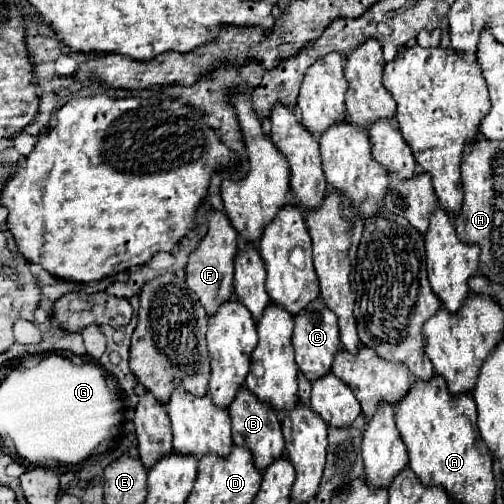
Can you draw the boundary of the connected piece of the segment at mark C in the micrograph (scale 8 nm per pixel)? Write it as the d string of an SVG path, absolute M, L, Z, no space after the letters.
M320 297L310 301L310 305L306 305L306 309L302 309L302 313L294 315L292 345L296 351L296 363L298 363L300 371L306 375L306 379L314 381L330 371L332 359L334 359L336 351L342 349L342 343L340 343L336 315L326 307L326 303Z

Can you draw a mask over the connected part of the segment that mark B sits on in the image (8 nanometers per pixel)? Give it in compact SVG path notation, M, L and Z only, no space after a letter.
M240 387L234 401L228 407L230 419L232 419L232 439L236 445L246 445L254 455L254 465L258 471L264 471L276 457L284 453L284 437L280 429L280 421L274 413L274 409L268 403L262 403L254 393L250 393L246 387Z

